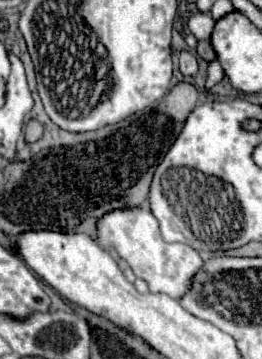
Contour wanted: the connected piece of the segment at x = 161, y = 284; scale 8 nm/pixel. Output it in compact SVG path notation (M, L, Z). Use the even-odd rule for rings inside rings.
M126 207L112 209L96 221L96 243L104 249L116 249L116 253L130 265L138 279L144 279L152 293L166 293L174 299L188 291L190 279L202 267L202 257L190 245L168 243L162 239L156 217L150 209Z

